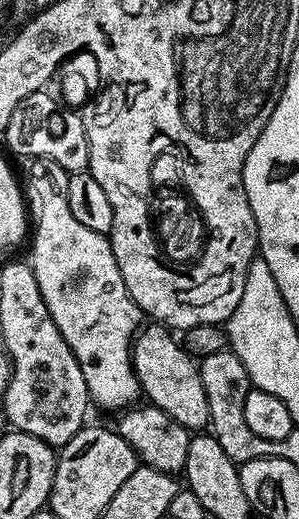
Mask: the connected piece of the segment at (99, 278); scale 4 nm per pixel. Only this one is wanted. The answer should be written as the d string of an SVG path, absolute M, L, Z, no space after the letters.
M31 159L28 164L25 203L33 220L29 262L37 277L39 292L57 329L61 329L61 337L65 337L65 345L69 345L69 349L73 349L73 357L77 357L77 365L81 367L81 373L85 377L90 402L107 411L122 412L130 408L138 400L135 398L140 398L141 395L139 378L135 376L135 365L131 361L135 337L141 327L139 306L133 301L121 277L121 269L117 269L110 238L93 229L85 229L85 225L81 225L77 217L73 217L67 196L69 173L64 167L57 165L55 159Z

